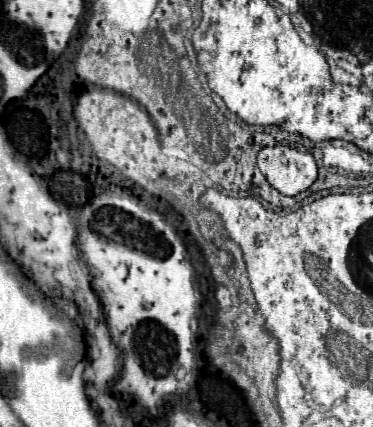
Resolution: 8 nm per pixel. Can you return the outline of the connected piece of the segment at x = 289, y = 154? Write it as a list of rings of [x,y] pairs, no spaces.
[[[266,146],[258,154],[258,168],[280,194],[296,196],[308,190],[318,174],[310,152],[298,152],[290,146]]]

